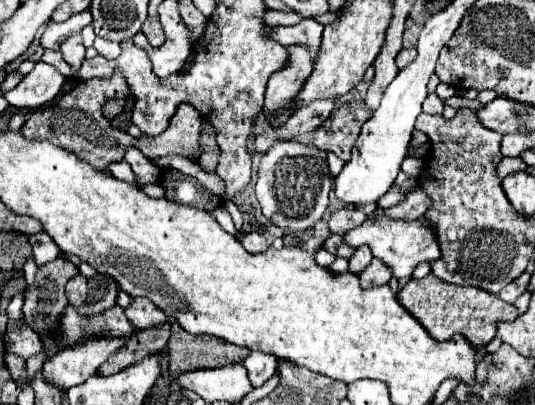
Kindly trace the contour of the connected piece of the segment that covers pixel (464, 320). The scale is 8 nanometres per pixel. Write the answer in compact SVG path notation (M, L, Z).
M429 274L421 280L411 278L399 292L399 302L411 312L435 340L449 340L453 334L463 334L475 348L487 346L495 336L497 322L515 320L517 308L503 302L497 294L479 290L475 286L455 286L449 282L439 282L435 274Z

